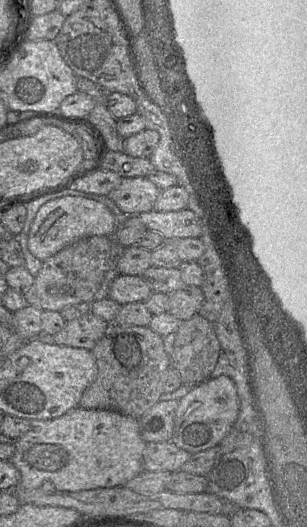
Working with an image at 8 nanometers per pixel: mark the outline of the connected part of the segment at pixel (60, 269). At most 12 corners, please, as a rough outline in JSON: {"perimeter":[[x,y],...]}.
{"perimeter":[[81,239],[43,261],[26,303],[92,303],[115,240]]}

